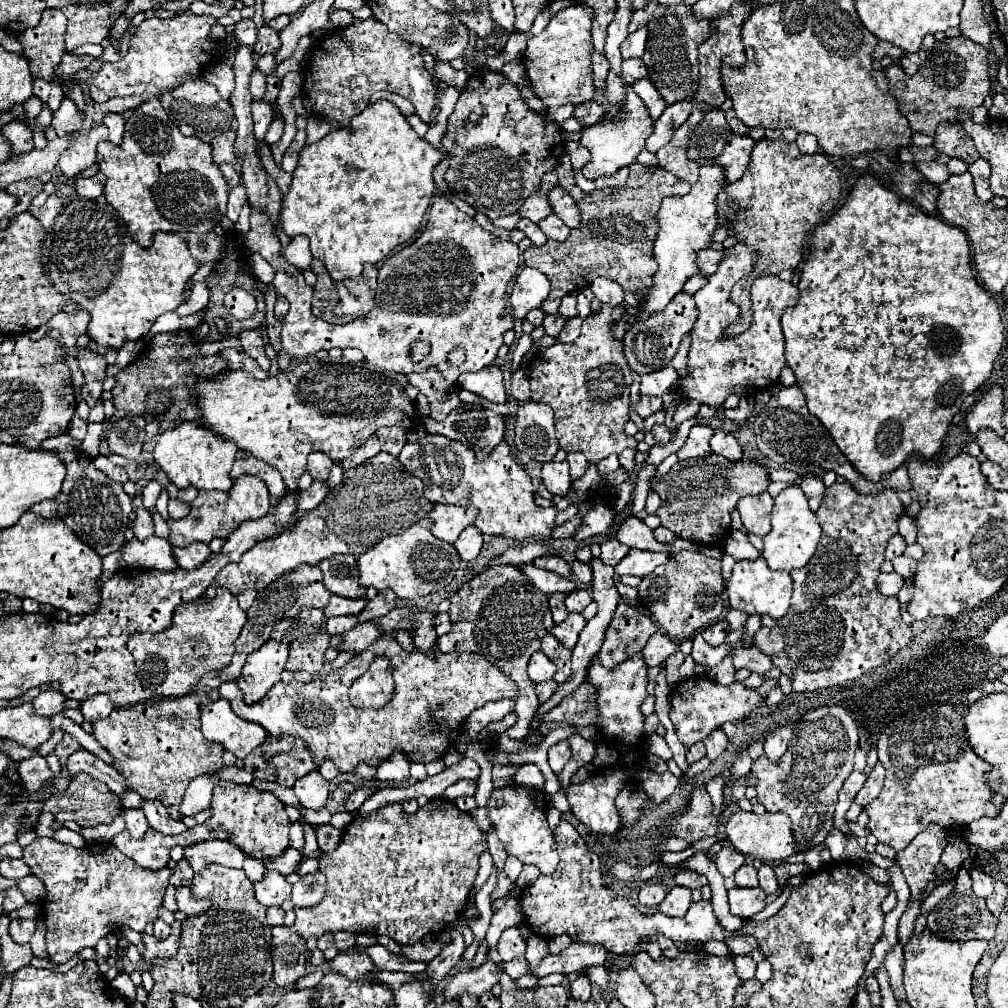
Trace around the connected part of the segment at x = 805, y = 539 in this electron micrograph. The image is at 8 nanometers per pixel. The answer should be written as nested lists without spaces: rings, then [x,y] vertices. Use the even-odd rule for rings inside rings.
[[[789,485],[775,497],[773,505],[773,531],[763,537],[765,551],[763,557],[767,565],[775,571],[791,571],[801,569],[807,565],[807,561],[813,557],[817,543],[821,539],[821,525],[817,523],[815,513],[807,505],[807,497],[797,485]]]

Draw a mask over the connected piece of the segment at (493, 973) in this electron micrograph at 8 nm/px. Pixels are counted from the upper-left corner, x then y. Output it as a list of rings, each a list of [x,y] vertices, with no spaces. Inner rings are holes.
[[[485,961],[477,969],[469,969],[465,973],[453,975],[443,995],[445,995],[445,999],[457,999],[463,993],[471,993],[471,995],[479,997],[481,993],[491,991],[499,983],[501,973],[503,973],[503,963]]]

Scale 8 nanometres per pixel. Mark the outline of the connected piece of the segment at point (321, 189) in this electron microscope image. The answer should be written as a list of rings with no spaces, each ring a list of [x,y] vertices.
[[[387,99],[371,103],[363,113],[355,115],[345,129],[333,129],[329,135],[303,147],[293,183],[283,199],[281,225],[289,237],[307,235],[311,239],[313,257],[321,259],[331,279],[357,277],[365,263],[381,263],[393,249],[409,243],[419,231],[423,215],[435,195],[433,171],[445,155],[421,139],[401,111]]]

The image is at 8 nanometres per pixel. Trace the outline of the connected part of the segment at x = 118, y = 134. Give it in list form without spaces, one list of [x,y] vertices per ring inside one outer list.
[[[107,113],[105,119],[103,119],[103,123],[109,129],[109,141],[115,143],[115,145],[119,145],[121,143],[121,137],[123,137],[123,125],[125,125],[123,119],[121,119],[121,115]]]

